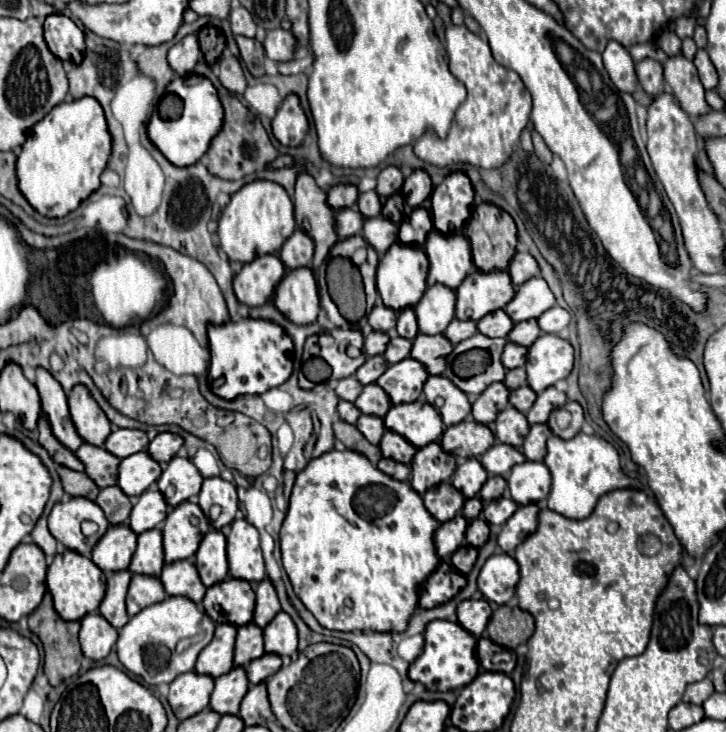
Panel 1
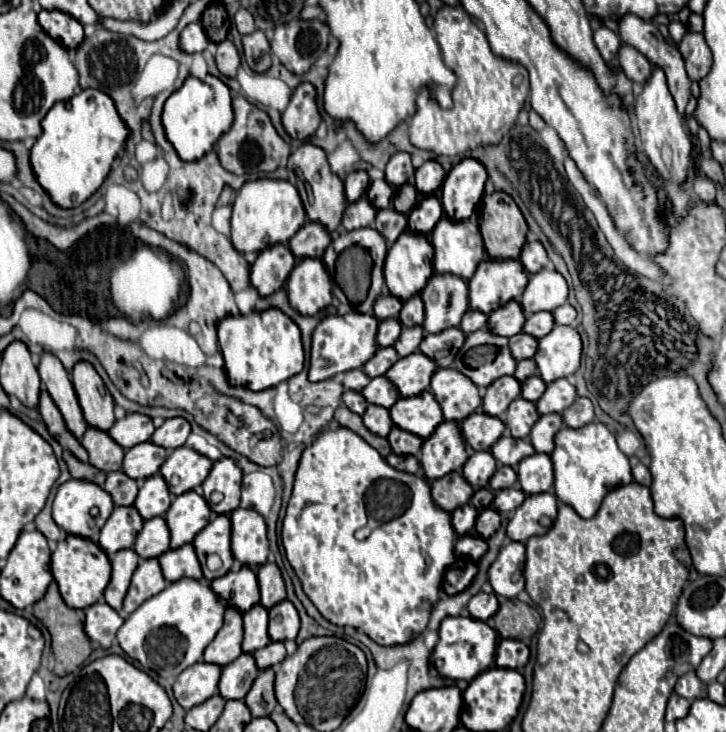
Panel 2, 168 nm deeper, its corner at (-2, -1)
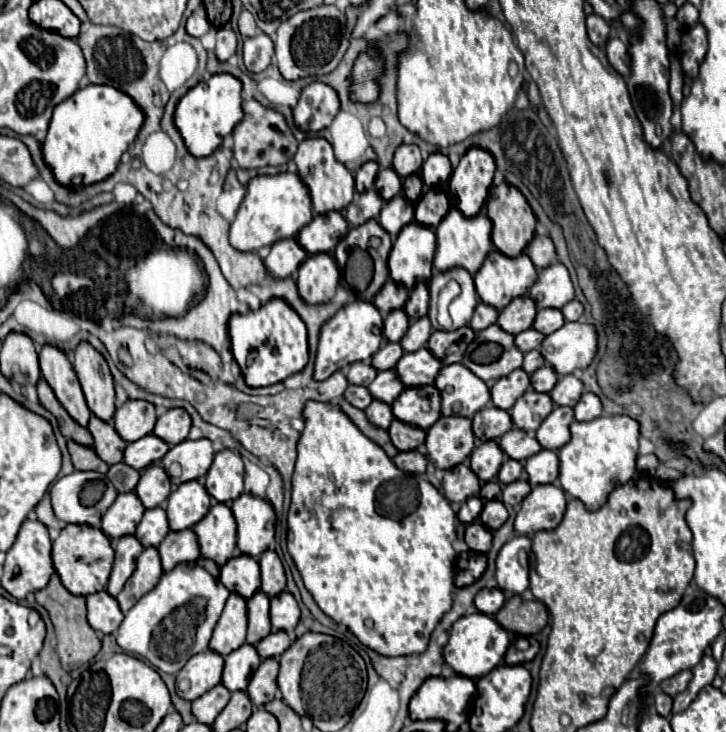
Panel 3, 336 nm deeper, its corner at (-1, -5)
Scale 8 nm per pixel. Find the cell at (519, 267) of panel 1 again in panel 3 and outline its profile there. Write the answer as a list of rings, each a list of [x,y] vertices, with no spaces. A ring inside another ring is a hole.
[[[535,235],[533,241],[527,247],[527,255],[531,257],[531,261],[541,269],[541,267],[549,267],[551,263],[557,261],[557,253],[555,253],[555,245],[551,241],[549,235]]]

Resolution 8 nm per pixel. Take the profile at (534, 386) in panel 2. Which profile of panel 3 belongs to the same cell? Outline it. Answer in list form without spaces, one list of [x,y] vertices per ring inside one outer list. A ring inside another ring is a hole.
[[[543,365],[541,369],[537,369],[537,373],[531,375],[531,385],[535,391],[541,391],[541,393],[549,393],[553,389],[553,385],[557,383],[557,373],[551,365]]]

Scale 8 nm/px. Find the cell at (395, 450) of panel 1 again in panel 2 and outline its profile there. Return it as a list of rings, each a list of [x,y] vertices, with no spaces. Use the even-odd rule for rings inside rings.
[[[392,427],[392,431],[388,433],[388,441],[396,455],[418,455],[422,447],[420,437],[414,437],[412,433],[406,433],[404,429],[398,429],[398,427]]]

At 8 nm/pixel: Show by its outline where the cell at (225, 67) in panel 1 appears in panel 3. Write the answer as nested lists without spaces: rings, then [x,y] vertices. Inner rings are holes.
[[[217,27],[215,29],[215,37],[217,37],[217,47],[215,47],[217,59],[219,61],[227,61],[235,53],[237,37],[235,37],[233,29],[229,29],[229,27]]]

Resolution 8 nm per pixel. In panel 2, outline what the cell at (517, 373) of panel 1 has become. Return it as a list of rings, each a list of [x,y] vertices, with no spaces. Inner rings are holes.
[[[526,359],[526,361],[518,361],[516,365],[516,371],[514,371],[514,379],[516,381],[526,381],[528,377],[534,377],[538,371],[536,371],[536,365],[534,365],[534,359]]]

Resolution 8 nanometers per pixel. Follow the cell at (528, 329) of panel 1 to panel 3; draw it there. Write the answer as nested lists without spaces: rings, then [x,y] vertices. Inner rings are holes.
[[[541,309],[535,317],[533,329],[537,329],[543,335],[549,335],[549,333],[561,329],[563,325],[565,325],[565,317],[559,309]]]

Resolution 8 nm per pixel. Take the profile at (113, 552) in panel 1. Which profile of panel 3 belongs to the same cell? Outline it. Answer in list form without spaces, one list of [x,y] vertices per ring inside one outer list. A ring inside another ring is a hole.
[[[135,491],[119,493],[115,503],[103,513],[101,529],[111,539],[117,539],[123,535],[133,535],[137,521],[141,521],[143,513],[145,513],[145,507]]]

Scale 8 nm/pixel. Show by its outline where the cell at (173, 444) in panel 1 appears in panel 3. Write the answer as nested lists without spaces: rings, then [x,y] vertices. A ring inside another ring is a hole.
[[[167,409],[167,413],[163,413],[157,419],[153,433],[161,437],[165,443],[177,445],[187,439],[189,427],[191,427],[191,417],[185,409]]]

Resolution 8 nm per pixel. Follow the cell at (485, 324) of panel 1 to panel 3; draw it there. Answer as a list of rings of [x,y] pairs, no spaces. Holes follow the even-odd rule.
[[[517,297],[513,299],[505,309],[499,311],[499,319],[497,325],[501,325],[501,329],[505,329],[507,333],[521,333],[525,329],[529,329],[535,321],[537,315],[537,305],[531,297]]]

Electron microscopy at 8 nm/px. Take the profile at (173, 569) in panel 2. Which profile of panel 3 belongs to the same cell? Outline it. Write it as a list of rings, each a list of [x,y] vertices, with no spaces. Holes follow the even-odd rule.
[[[193,529],[169,531],[167,537],[159,543],[157,551],[161,555],[161,563],[165,571],[173,569],[173,565],[181,561],[195,561],[201,555],[197,535]]]

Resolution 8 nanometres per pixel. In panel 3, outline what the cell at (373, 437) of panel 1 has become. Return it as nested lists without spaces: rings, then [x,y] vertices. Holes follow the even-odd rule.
[[[375,399],[367,409],[365,409],[369,421],[381,429],[389,429],[391,421],[393,421],[393,411],[391,411],[391,405],[385,403],[385,401],[379,401]]]

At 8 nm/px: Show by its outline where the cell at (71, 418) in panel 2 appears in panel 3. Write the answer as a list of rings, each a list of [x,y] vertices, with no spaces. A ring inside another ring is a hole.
[[[43,345],[39,351],[39,365],[45,381],[55,391],[61,405],[69,411],[69,415],[79,423],[87,425],[91,411],[85,403],[77,373],[73,371],[71,361],[67,359],[65,351],[53,345]]]

